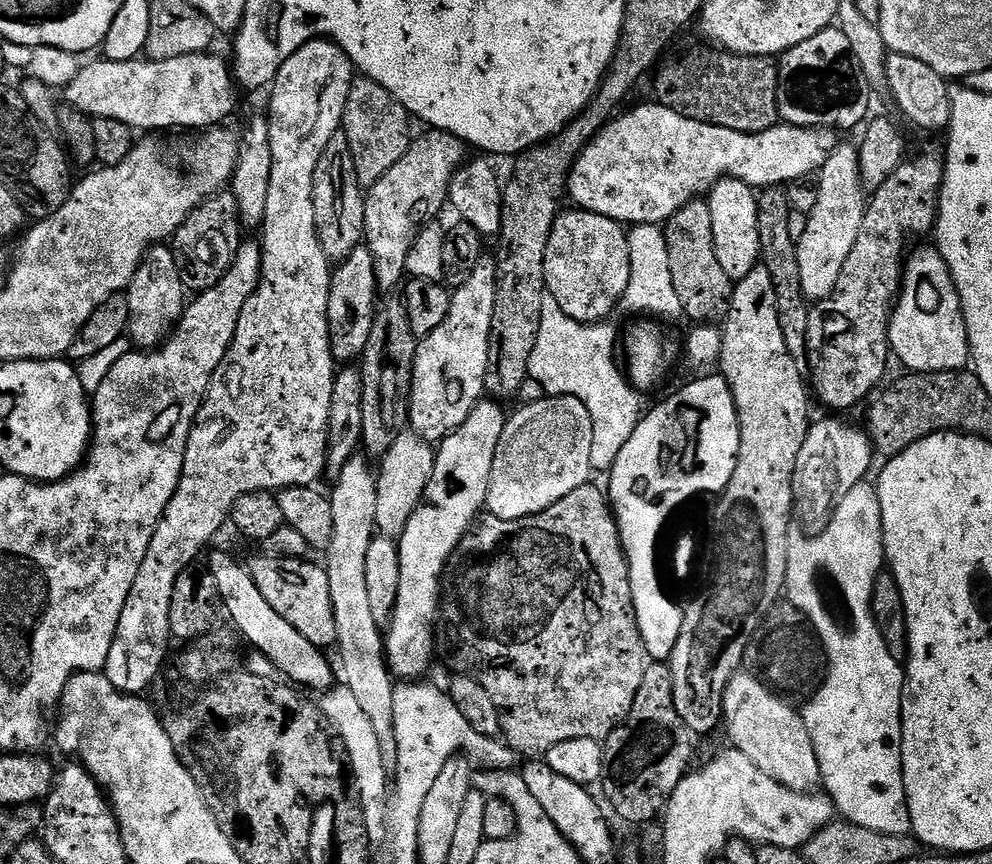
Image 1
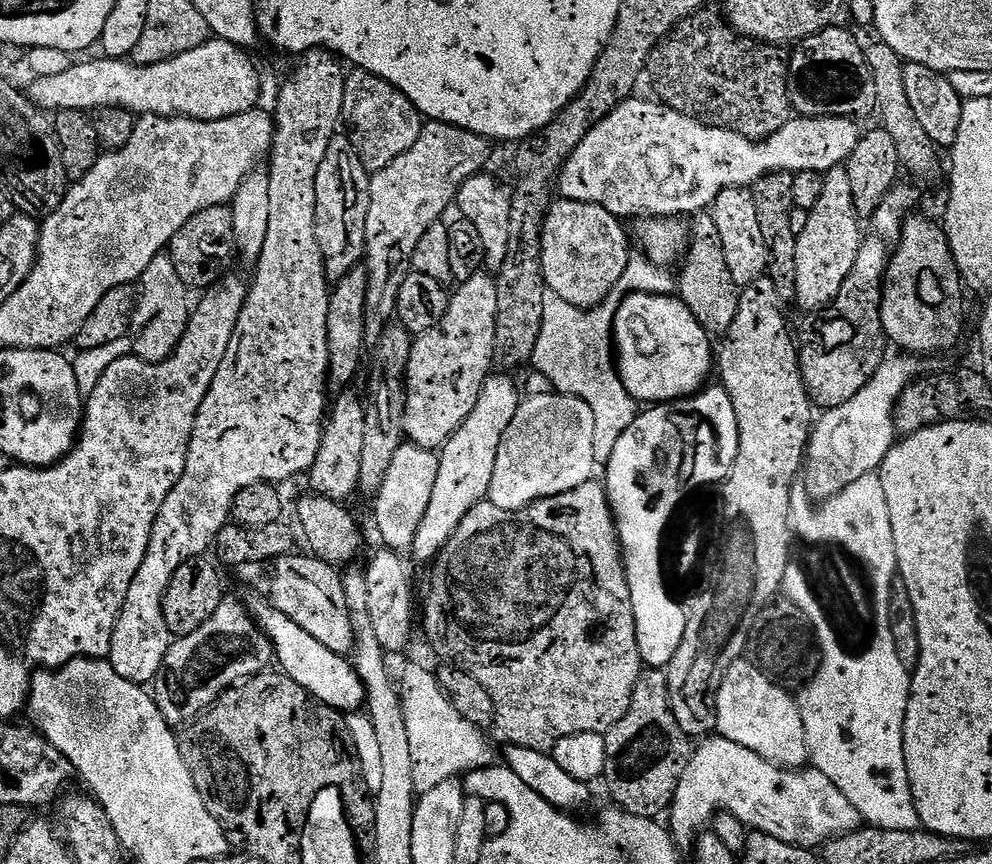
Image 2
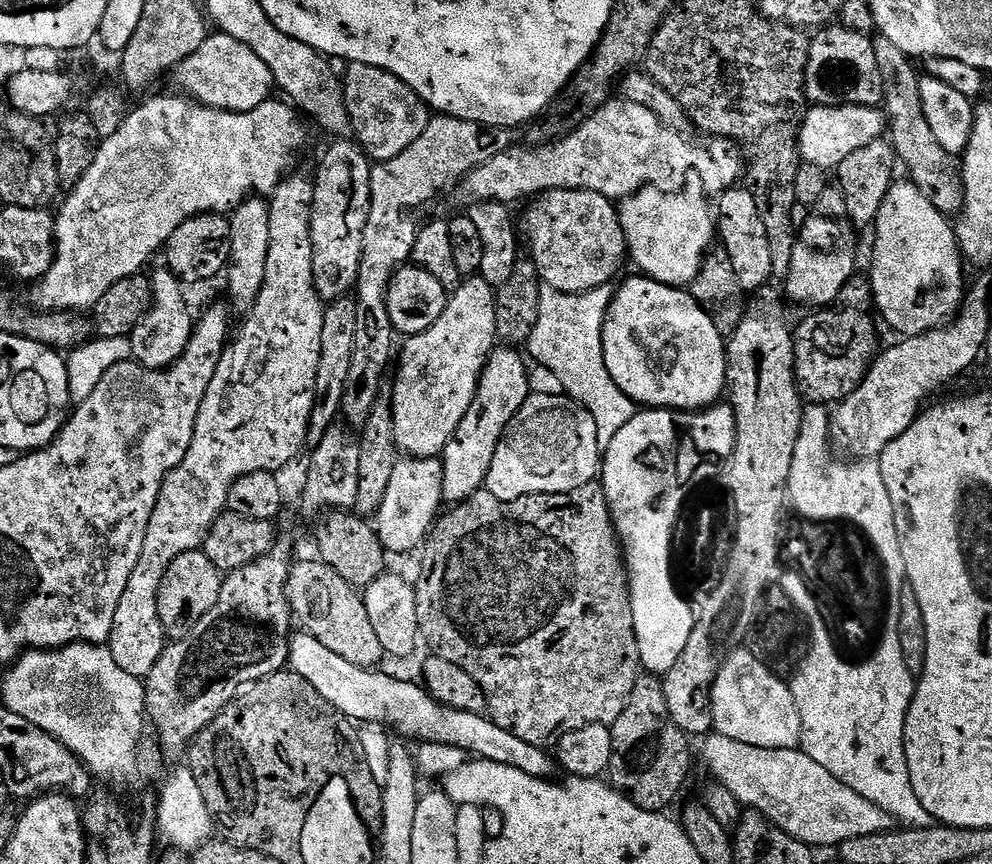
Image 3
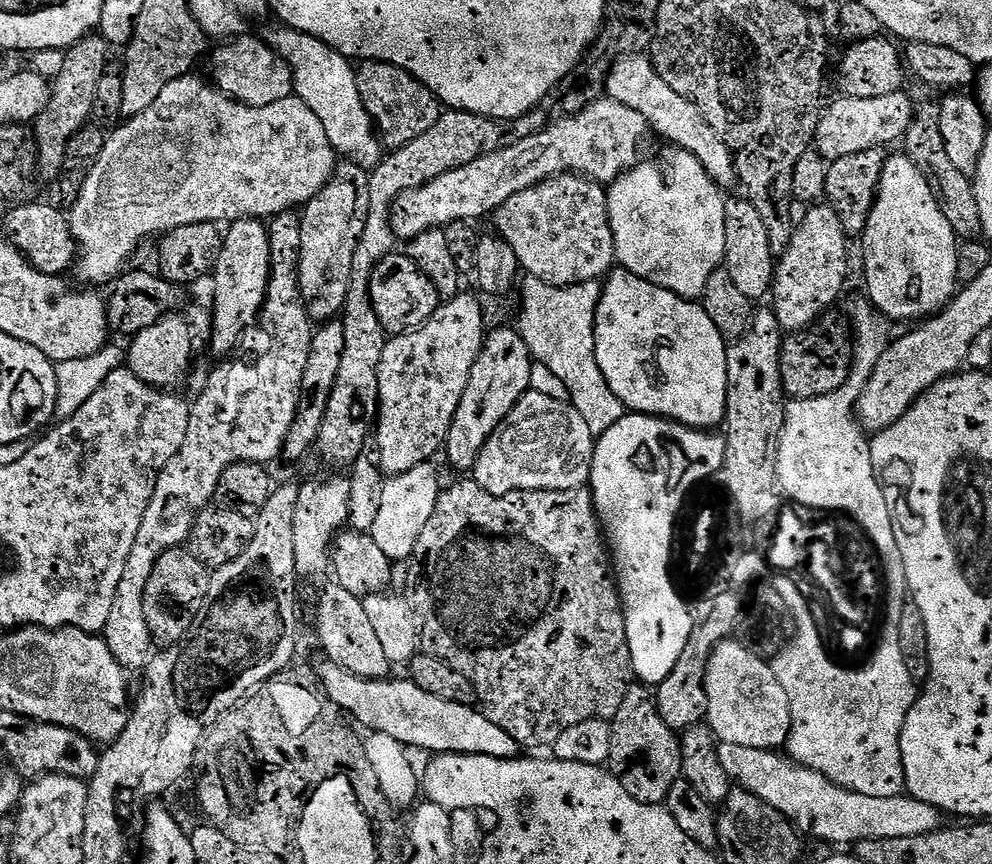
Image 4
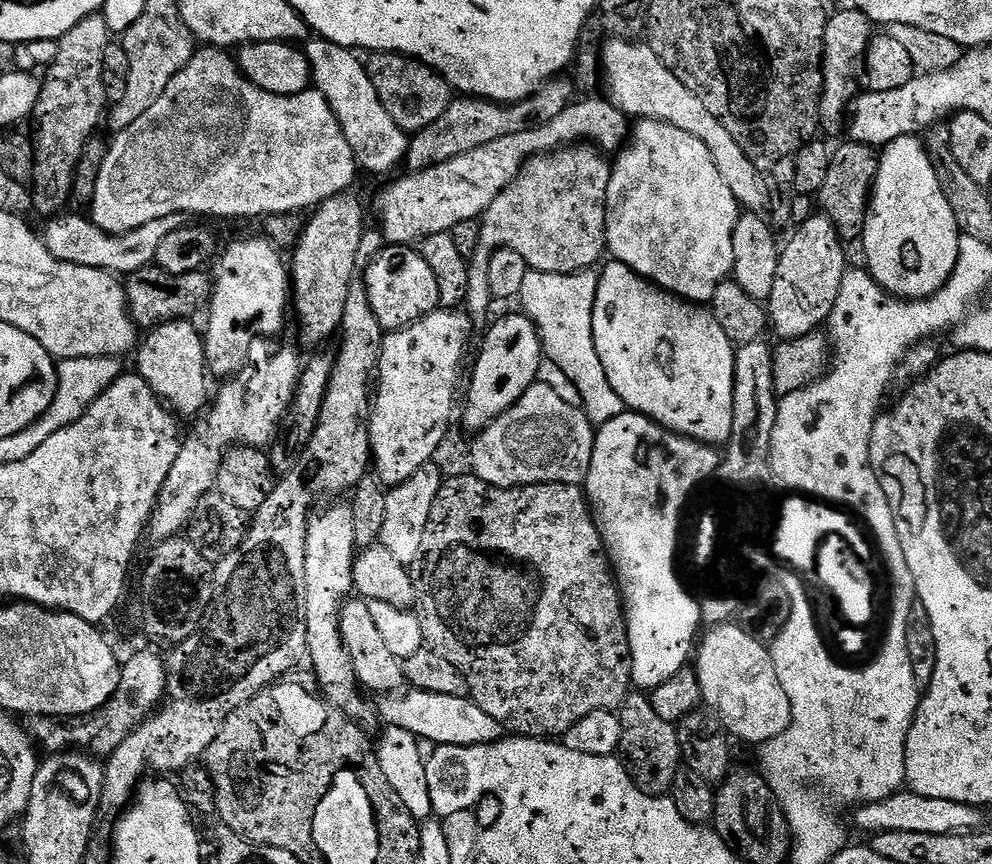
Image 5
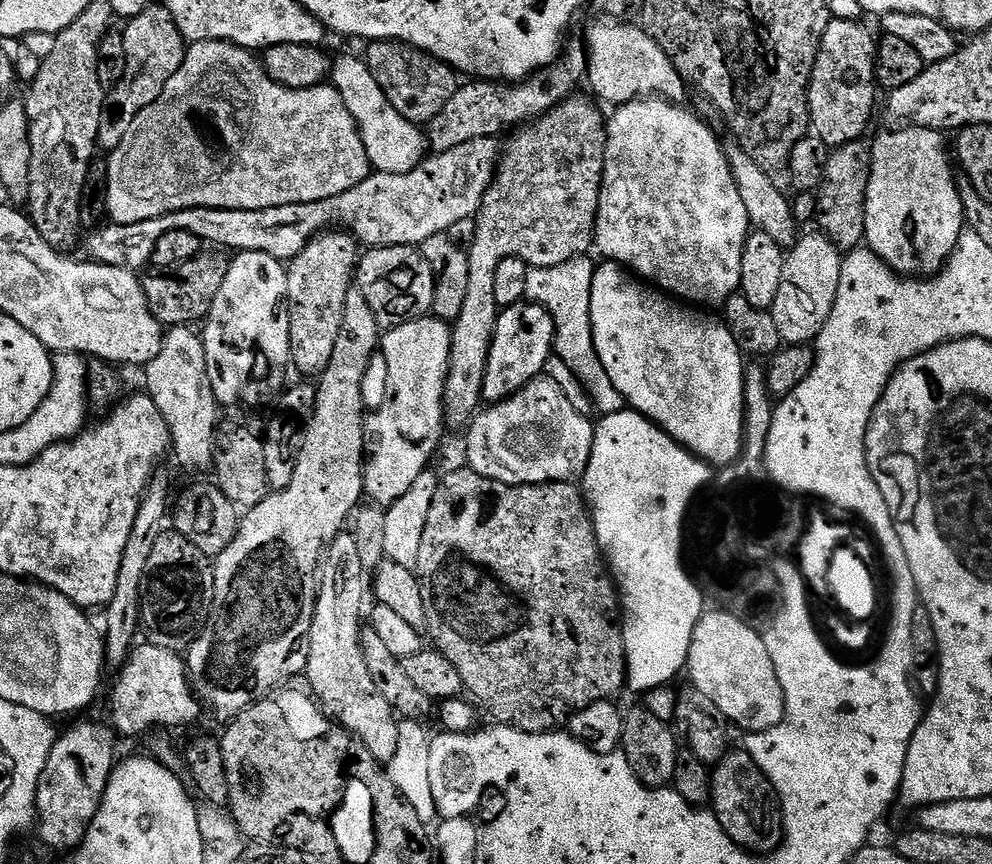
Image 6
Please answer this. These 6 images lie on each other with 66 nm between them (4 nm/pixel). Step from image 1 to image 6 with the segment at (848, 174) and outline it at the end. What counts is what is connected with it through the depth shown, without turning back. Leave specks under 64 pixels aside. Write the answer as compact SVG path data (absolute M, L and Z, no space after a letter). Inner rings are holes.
M813 230L799 237L791 248L787 249L782 266L782 283L778 285L778 294L770 309L774 318L774 326L778 326L778 334L785 345L811 345L820 335L822 326L826 326L826 318L830 318L830 310L834 310L834 298L838 294L838 278L842 253L826 238L824 233Z

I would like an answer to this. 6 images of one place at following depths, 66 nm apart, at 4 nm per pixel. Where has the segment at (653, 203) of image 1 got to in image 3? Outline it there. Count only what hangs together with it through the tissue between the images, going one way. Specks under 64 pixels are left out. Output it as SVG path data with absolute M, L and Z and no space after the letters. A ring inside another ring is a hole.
M613 98L569 136L539 146L513 146L490 158L464 177L462 189L469 201L497 200L512 206L515 200L527 201L559 188L590 190L613 202L623 202L646 187L671 194L680 191L693 173L708 194L719 194L741 183L746 161L734 141L712 138L709 144L699 144L687 140L682 132L664 124L645 105ZM843 104L842 106L812 106L798 124L798 147L801 161L825 170L839 168L841 162L862 146L881 139L886 132L886 116L879 107L867 108Z

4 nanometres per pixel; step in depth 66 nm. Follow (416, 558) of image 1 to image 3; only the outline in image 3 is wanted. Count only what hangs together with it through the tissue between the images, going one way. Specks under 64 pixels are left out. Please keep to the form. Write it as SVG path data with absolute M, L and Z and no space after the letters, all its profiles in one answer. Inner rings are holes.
M497 346L488 355L486 366L480 375L476 387L476 397L452 441L444 447L444 498L448 502L459 502L473 496L484 488L484 479L490 470L490 462L494 460L494 450L506 430L506 426L518 414L518 410L528 401L529 365L524 365L525 357L519 356L512 346Z

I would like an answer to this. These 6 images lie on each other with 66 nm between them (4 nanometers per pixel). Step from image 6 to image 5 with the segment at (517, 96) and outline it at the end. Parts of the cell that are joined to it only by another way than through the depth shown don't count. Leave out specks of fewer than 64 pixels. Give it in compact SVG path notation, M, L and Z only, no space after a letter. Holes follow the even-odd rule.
M564 79L547 80L533 96L528 96L517 104L494 104L479 98L453 99L446 114L442 114L438 122L430 122L430 126L411 137L406 157L407 171L414 173L433 168L442 162L450 162L450 158L458 158L458 154L478 150L478 146L486 146L486 142L525 132L558 118L558 114L562 114L562 110L566 110L574 100L573 81Z

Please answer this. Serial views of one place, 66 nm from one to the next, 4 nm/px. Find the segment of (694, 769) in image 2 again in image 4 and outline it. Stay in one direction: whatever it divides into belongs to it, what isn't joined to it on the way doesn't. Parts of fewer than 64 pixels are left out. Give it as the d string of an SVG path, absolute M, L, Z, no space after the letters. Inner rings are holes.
M721 743L719 749L722 766L733 782L745 788L750 794L762 798L762 802L774 806L774 810L778 810L785 818L792 821L797 829L812 828L813 834L828 844L855 846L858 842L874 838L914 838L914 834L930 834L942 826L941 812L926 802L914 799L913 796L901 794L894 798L870 798L870 794L858 794L854 790L846 790L830 778L823 776L818 770L798 764L787 755L771 748Z

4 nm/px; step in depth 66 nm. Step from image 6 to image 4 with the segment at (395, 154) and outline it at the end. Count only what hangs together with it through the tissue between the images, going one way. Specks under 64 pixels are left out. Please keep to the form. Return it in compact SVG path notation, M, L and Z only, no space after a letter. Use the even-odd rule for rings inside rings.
M273 24L262 38L293 70L293 91L306 102L326 128L333 149L347 161L371 170L380 165L383 141L374 119L365 108L358 90L355 65L347 56L327 46L321 39L287 26Z

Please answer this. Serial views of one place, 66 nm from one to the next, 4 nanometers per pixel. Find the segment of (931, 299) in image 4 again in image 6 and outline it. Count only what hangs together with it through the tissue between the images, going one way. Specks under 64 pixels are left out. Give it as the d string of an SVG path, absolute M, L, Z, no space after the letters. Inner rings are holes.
M901 128L904 128L901 132L884 132L876 141L871 141L872 169L868 175L864 207L864 238L867 247L875 256L882 258L882 262L889 264L893 272L909 278L927 278L948 263L958 238L966 231L963 204L959 198L957 177L952 174L953 161L949 149L948 152L944 149L945 137L933 128Z

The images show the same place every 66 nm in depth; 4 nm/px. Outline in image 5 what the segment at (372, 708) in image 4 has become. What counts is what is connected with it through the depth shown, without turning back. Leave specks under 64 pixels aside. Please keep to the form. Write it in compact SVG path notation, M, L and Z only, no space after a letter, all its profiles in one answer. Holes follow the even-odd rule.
M404 690L399 694L381 695L380 716L387 727L400 727L416 736L420 742L429 740L429 745L439 746L478 746L493 744L501 739L502 729L482 706L478 706L468 696L451 696L450 694L430 694Z

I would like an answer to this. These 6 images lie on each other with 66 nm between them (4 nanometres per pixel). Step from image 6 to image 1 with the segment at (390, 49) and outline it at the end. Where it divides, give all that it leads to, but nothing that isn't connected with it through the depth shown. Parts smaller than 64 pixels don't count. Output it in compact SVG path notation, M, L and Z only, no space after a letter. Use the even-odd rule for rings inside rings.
M367 78L353 79L350 98L346 98L342 131L350 142L355 174L361 187L372 187L406 154L414 139L411 123L410 113L385 88L378 86L378 82Z

